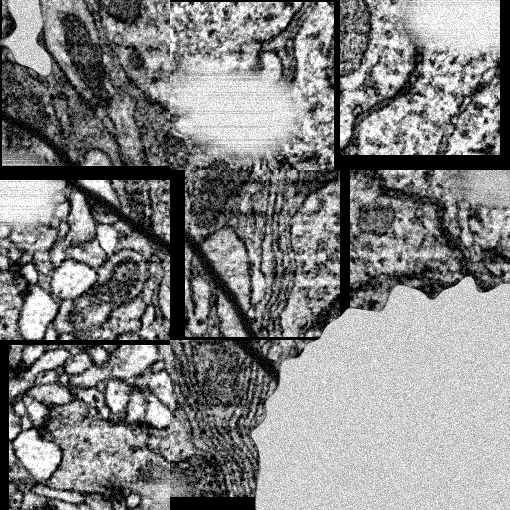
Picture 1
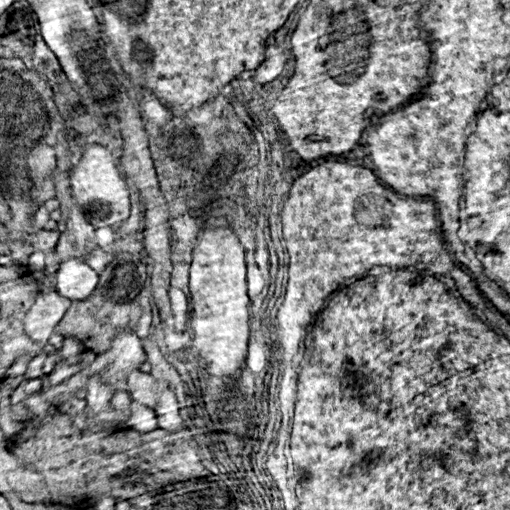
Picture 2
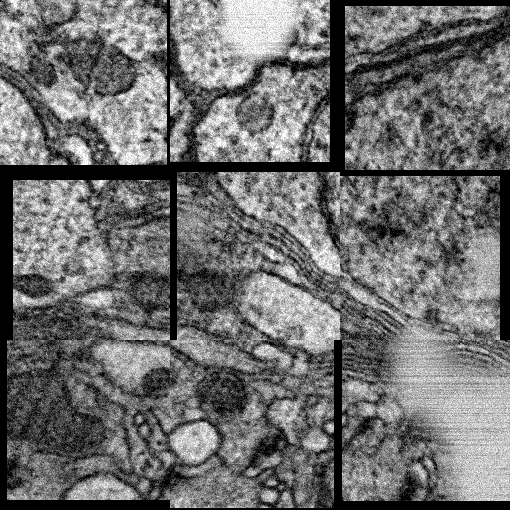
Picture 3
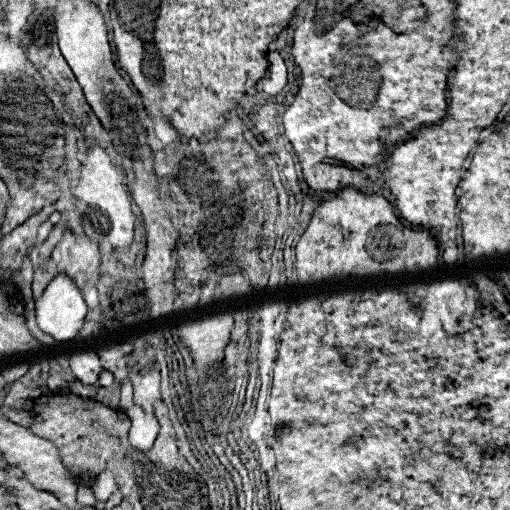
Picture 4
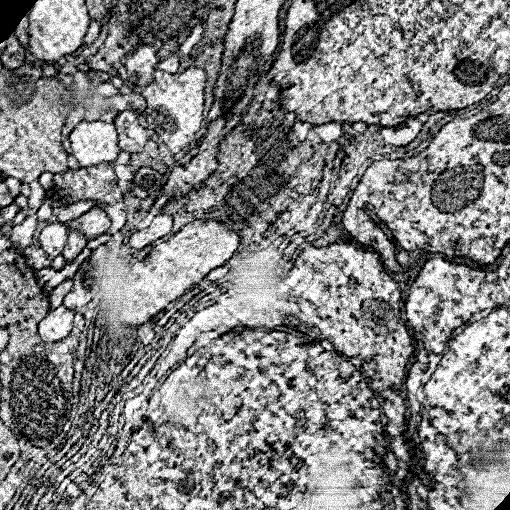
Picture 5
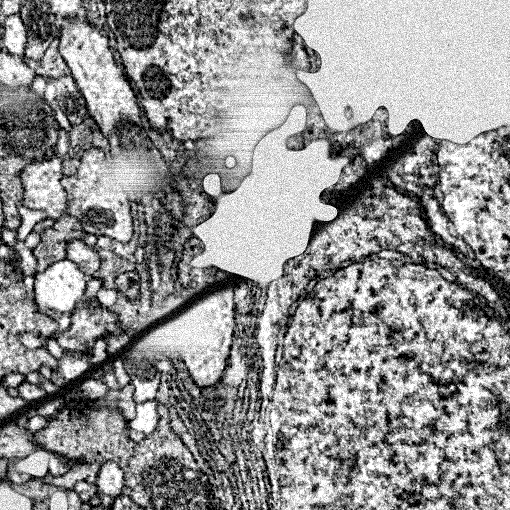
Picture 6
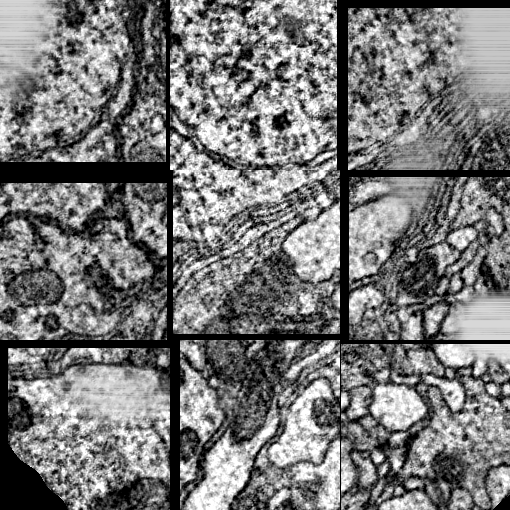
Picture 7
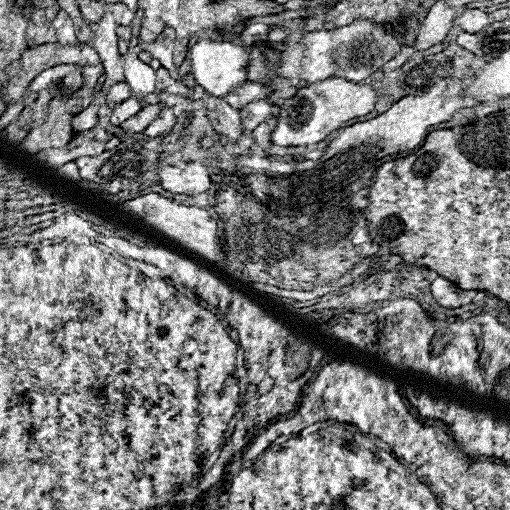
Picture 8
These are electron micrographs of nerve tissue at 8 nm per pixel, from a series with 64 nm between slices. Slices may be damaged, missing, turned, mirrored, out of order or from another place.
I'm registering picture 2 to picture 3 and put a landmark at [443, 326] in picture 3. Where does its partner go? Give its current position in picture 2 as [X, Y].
[297, 488]

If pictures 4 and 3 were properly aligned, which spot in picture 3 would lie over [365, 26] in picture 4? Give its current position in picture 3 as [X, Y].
[58, 37]

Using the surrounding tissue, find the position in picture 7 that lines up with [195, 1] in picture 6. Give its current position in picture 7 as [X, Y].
[92, 469]

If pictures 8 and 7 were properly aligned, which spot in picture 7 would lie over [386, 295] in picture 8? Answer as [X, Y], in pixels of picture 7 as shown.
[121, 327]

